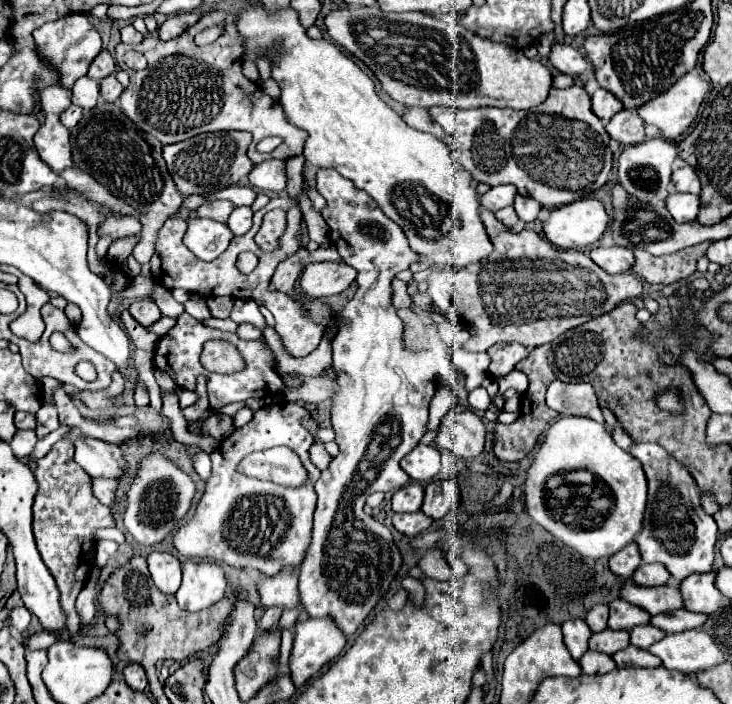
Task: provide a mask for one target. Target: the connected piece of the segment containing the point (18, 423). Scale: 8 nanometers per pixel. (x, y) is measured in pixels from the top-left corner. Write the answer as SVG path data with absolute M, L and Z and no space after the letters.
M15 412L15 428L17 430L33 430L35 428L35 416L27 412Z

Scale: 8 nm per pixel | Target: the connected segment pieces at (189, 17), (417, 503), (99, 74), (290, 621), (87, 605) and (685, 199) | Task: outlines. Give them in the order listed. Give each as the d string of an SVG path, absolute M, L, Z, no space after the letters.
M185 12L185 14L169 16L169 18L159 26L157 34L159 34L161 40L171 40L171 38L179 36L185 28L193 26L197 20L199 20L199 14L197 14L197 12Z
M411 482L393 494L393 512L417 512L423 504L423 488Z
M101 50L101 52L93 58L87 76L93 78L93 80L101 80L101 78L109 76L111 72L115 72L115 60L113 60L113 56L111 56L107 50Z
M301 604L295 606L295 608L285 608L285 610L283 610L283 616L281 616L281 620L279 620L277 626L279 626L279 628L293 628L301 610L303 610Z
M94 567L91 575L88 578L84 589L79 593L76 600L77 612L81 617L81 625L88 624L95 615L95 606L93 602L94 594L96 593L96 586L100 576L101 569Z
M671 194L667 198L667 210L677 222L693 222L699 212L699 196L693 194Z

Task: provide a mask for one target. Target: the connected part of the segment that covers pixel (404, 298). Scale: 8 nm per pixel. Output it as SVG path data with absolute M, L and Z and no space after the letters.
M399 278L393 280L393 306L395 308L409 308L411 306L407 284L403 280L399 280Z

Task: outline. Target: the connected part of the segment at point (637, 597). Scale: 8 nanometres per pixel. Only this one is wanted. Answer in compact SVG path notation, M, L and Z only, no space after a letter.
M627 578L625 584L621 586L621 598L627 600L629 604L645 608L651 616L683 608L683 600L681 600L681 594L679 594L679 588L675 586L675 582L647 588L647 586L639 586L631 578Z

